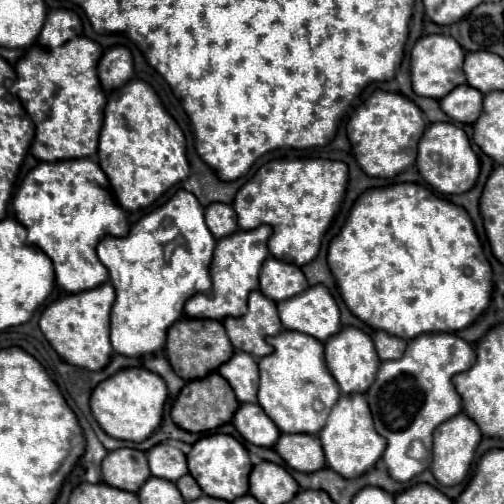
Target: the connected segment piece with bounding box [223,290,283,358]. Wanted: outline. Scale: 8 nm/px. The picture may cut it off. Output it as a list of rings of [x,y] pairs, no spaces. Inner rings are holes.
[[[259,290],[251,292],[247,314],[239,318],[227,316],[223,320],[223,326],[235,350],[243,350],[255,358],[271,354],[273,346],[267,342],[267,338],[283,330],[277,314],[277,304],[273,300],[267,300],[267,296],[263,296]]]

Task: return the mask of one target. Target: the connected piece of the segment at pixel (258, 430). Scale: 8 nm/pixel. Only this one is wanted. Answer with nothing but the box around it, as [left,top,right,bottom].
[233,404,281,448]

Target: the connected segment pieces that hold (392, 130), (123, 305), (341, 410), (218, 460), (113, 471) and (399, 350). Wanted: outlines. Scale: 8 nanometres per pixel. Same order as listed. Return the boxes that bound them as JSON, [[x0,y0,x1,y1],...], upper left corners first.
[[347,92,425,178],[97,188,215,356],[319,392,387,478],[187,434,253,502],[101,448,151,492],[373,330,405,360]]

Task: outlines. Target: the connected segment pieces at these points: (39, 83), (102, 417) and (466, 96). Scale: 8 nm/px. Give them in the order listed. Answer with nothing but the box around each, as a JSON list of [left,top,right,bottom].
[[17,36,107,162],[91,366,167,442],[441,84,483,124]]

